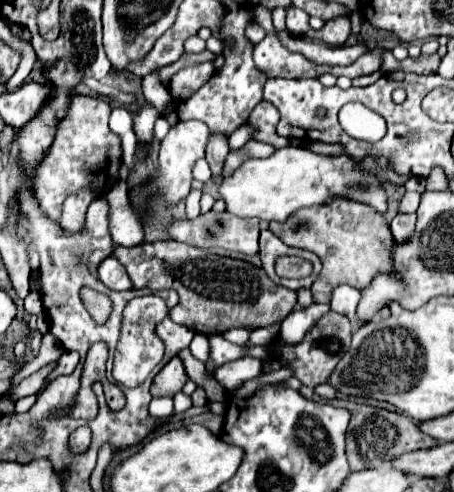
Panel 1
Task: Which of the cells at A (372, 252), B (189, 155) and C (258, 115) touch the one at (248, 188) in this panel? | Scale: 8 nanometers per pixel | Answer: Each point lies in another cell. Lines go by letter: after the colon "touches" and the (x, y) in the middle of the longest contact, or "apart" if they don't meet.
A: touches (327, 201)
B: apart
C: touches (284, 146)

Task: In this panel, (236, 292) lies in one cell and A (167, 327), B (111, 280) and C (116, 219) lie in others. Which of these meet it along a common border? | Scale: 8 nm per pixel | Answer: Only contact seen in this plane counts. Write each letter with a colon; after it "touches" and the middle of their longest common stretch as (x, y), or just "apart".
A: touches (180, 324)
B: touches (124, 267)
C: touches (129, 246)

